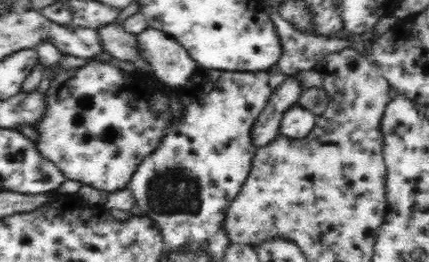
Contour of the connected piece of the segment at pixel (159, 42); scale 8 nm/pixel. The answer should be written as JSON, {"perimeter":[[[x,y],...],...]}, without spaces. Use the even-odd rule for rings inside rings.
{"perimeter":[[[148,28],[138,34],[140,57],[148,61],[152,74],[167,86],[182,87],[200,70],[186,49],[163,31]]]}

